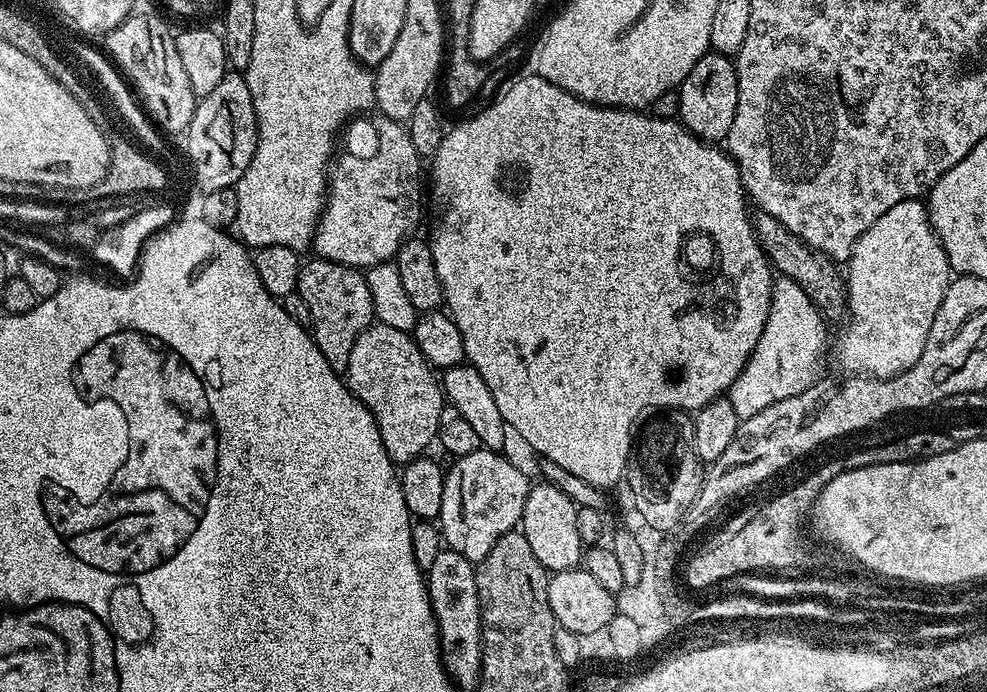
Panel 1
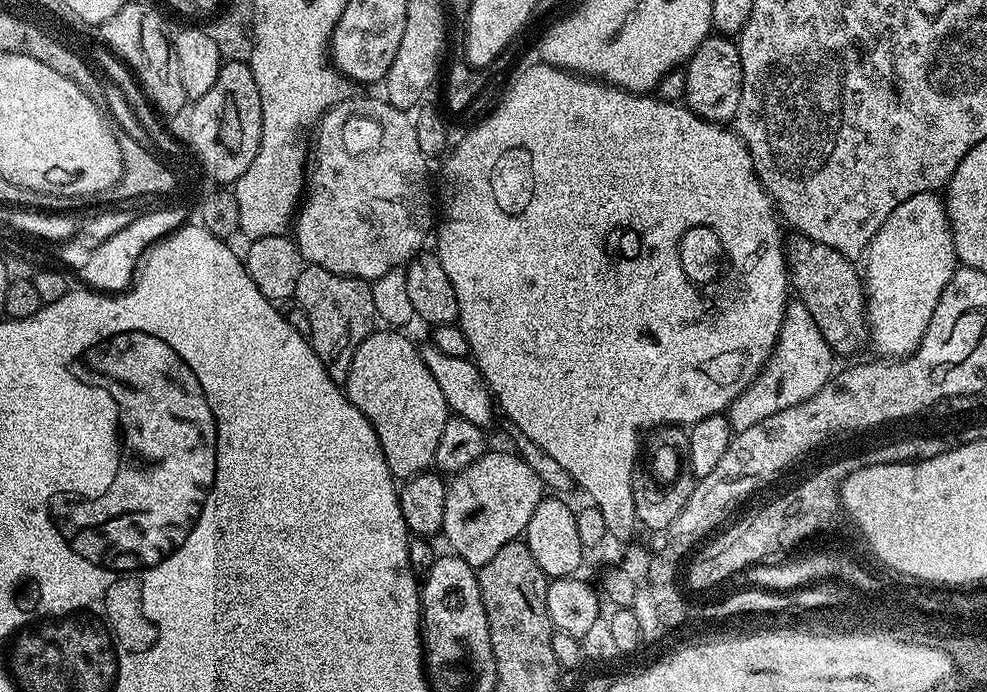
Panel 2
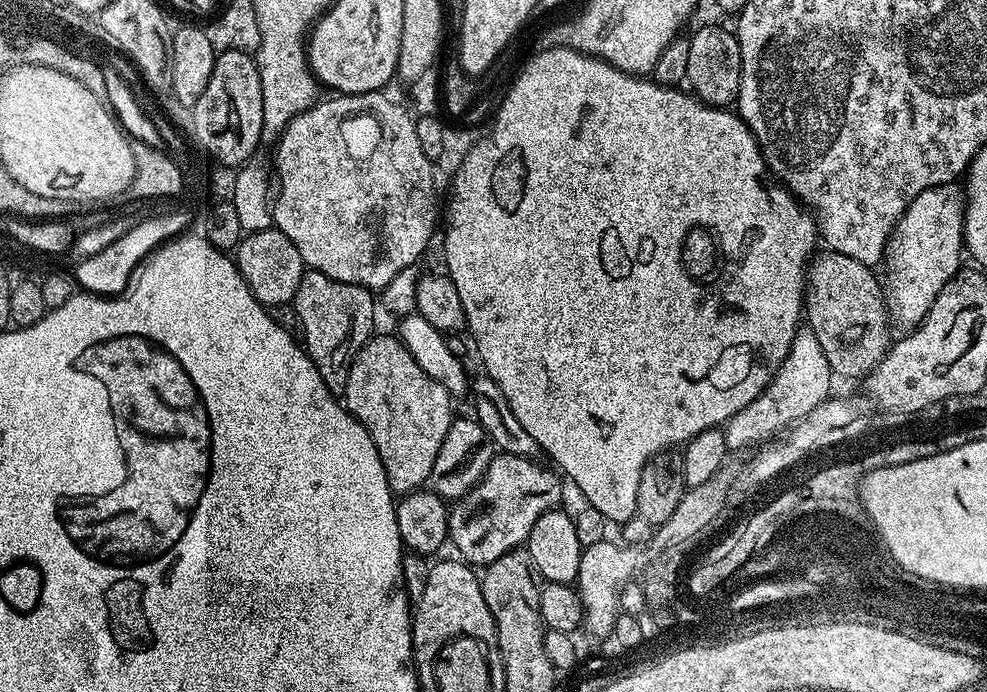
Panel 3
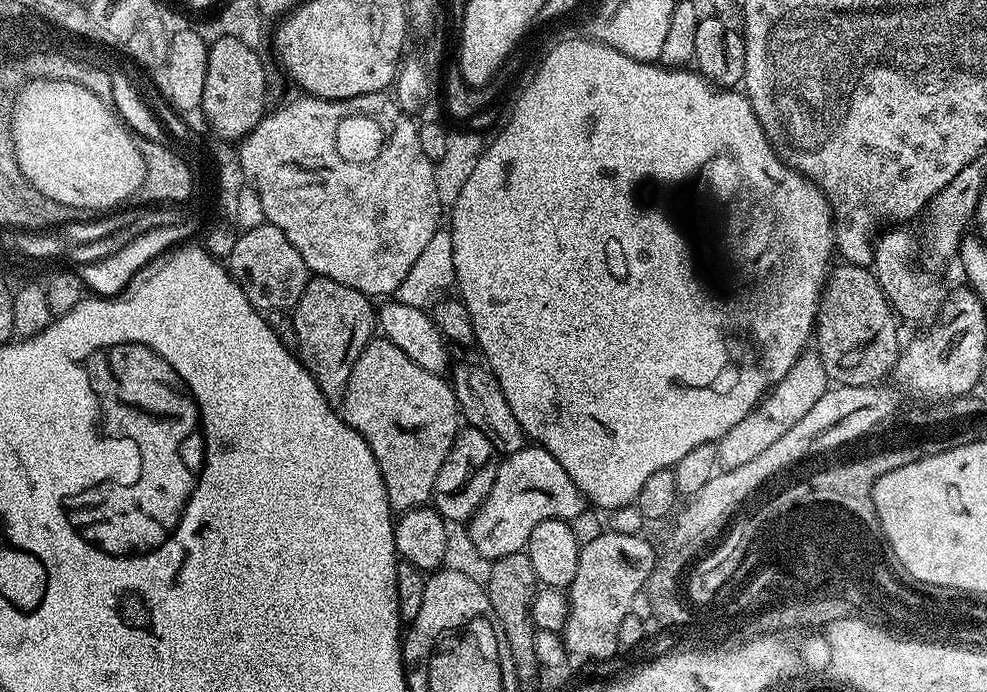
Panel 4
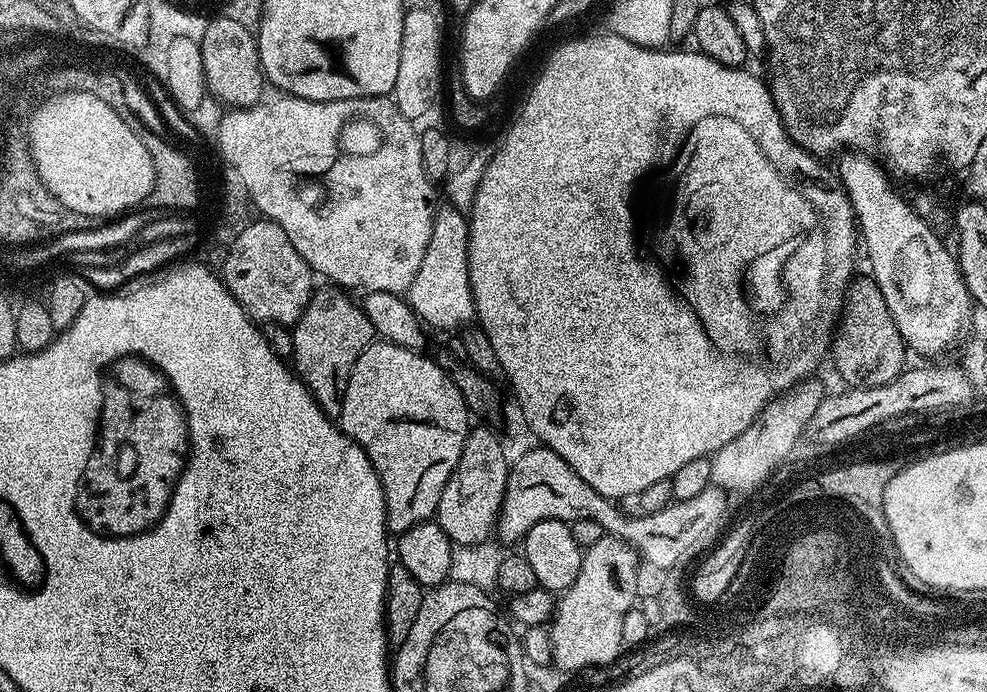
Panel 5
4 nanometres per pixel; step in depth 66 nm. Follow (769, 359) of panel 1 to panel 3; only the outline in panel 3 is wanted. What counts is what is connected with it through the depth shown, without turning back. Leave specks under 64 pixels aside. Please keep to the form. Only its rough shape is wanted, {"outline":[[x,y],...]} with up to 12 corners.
{"outline":[[797,332],[788,357],[722,431],[755,449],[827,398],[821,343]]}

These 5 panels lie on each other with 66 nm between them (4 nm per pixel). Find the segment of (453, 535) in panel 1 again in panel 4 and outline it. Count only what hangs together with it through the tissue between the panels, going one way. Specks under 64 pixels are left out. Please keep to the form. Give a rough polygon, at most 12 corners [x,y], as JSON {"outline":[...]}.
{"outline":[[539,446],[507,453],[467,521],[488,562],[525,551],[534,526],[585,511]]}

